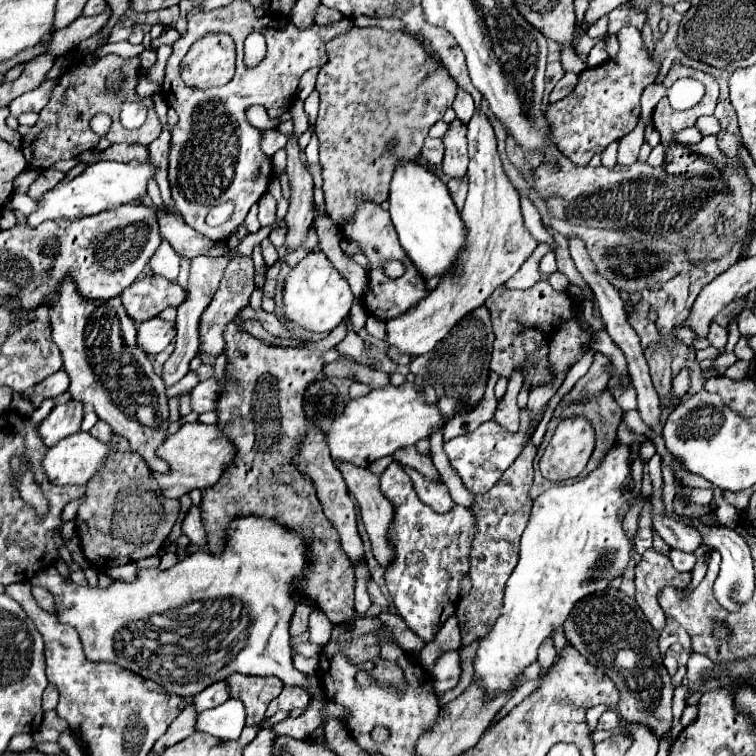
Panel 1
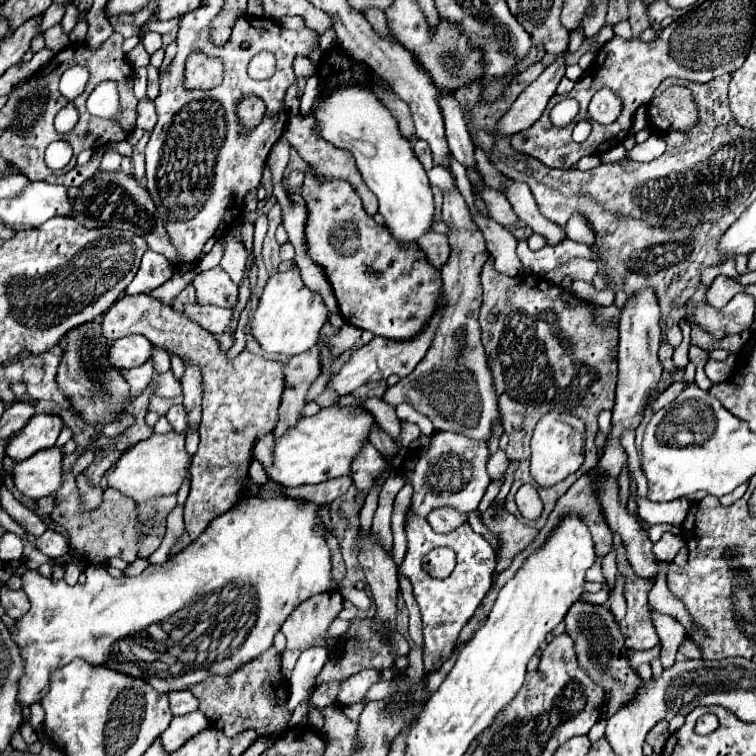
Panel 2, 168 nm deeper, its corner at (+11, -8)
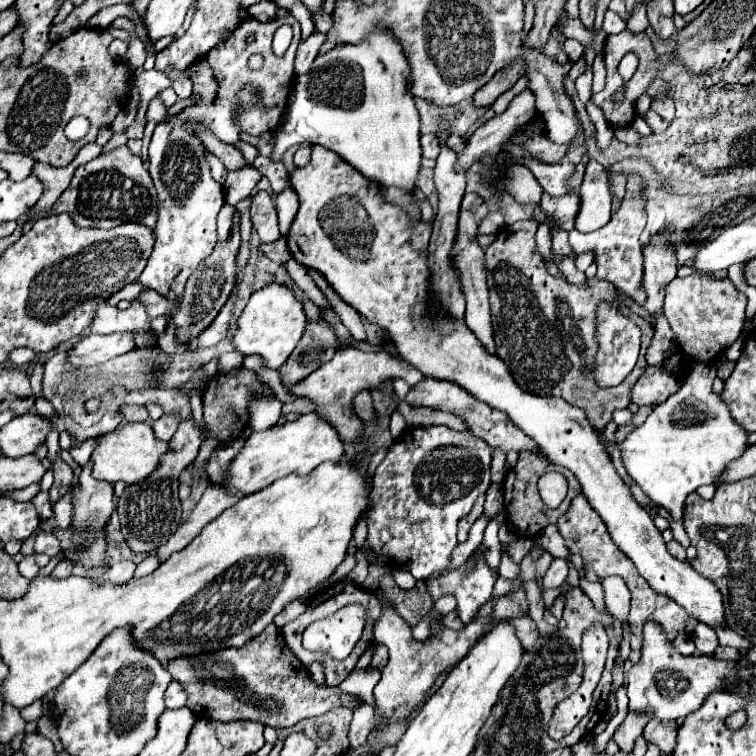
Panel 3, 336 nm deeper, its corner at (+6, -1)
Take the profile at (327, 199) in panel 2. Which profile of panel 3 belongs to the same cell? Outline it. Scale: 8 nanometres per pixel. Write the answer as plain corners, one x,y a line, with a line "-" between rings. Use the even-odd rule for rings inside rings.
318,145
312,147
312,157
308,165
296,167
290,173
290,185
298,193
298,199
300,199
298,215
286,237
286,241
290,241
292,257
300,265
318,271
330,283
330,287
348,305
352,305
368,323
388,329
390,341
396,345
398,353
412,367
422,371
424,377
456,383
458,387
468,391
474,399
480,399
488,403
490,407
504,411
510,417
510,421
516,423
518,429
522,429
528,437
532,437
540,445
540,449
548,455
552,463
562,465
576,475
576,479
582,485
584,497
590,501
594,511
606,523
612,541
618,545
622,553
626,553
634,561
636,569
650,583
650,587
654,587
654,591
660,591
668,595
670,599
674,599
690,617
698,619
700,623
706,623
708,627
726,627
722,595
718,587
710,579
694,571
690,563
682,563
666,551
666,543
662,535
658,533
658,529
654,527
652,517
644,511
642,505
636,503
636,499
630,495
628,485
618,477
594,427
590,427
586,413
566,403
564,399
540,397
540,395
532,395
524,391
512,379
502,359
486,353
486,349
478,343
474,333
468,331
464,321
454,321
434,309
434,303
426,295
426,289
428,289
428,265
426,265
428,251
426,249
428,249
428,239
432,233
432,223
414,219
404,209
384,201
382,187
378,183
366,179
362,173
350,167
340,155
334,155
334,151
326,151

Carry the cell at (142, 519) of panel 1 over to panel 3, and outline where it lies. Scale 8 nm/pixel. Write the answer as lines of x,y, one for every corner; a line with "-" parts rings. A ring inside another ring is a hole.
58,459
52,465
52,471
54,471
54,485
50,489
50,503
58,501
68,491
70,483
72,483
72,469
62,459

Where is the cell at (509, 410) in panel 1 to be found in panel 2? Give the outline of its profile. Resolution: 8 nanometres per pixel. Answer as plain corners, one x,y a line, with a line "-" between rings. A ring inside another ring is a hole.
499,448
499,450
489,458
489,466
487,466
487,470
489,470
491,480
497,480
497,474
499,474
499,478
505,478
505,474
507,474
507,466
509,466
507,454

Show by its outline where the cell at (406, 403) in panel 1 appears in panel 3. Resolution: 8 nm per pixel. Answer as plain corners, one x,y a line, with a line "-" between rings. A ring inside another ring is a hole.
314,413
300,415
292,423
274,425
266,431
252,433
240,453
230,461
226,467
226,479
222,481
222,487
230,495
246,497
250,493
256,493
270,483
274,483
278,477
286,477
290,473
308,475
314,467
318,467
324,461
340,461
344,455
342,441
334,427
330,427
326,421
318,419

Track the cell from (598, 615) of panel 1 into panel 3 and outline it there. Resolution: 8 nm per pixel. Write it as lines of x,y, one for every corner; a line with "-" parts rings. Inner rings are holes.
652,719
646,727
644,739
650,743
656,743
662,749
662,753
670,755
676,747
676,731
678,731
678,725
674,721

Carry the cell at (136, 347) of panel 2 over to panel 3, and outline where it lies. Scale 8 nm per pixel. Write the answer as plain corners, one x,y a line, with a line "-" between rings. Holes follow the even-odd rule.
110,333
110,335
88,335
76,341
68,349
68,363
76,369
106,363
118,355
124,355
136,347
132,333

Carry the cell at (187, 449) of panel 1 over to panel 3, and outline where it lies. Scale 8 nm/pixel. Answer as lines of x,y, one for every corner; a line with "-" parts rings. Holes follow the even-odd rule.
120,423
112,433
98,435
98,445
92,451
92,477
108,483
124,481
126,485
138,483
156,471
158,457
168,451
168,443
154,437
148,423

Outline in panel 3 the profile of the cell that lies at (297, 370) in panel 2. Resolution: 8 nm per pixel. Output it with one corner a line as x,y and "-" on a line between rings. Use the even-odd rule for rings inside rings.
308,321
302,339
298,341
296,349
288,357
288,361
278,369
282,377
282,385
290,387
290,383
298,383
302,375
310,375
314,367
320,367
336,353
338,337
334,329
324,321

